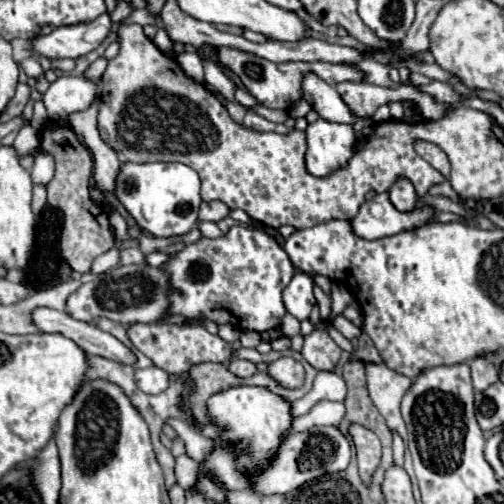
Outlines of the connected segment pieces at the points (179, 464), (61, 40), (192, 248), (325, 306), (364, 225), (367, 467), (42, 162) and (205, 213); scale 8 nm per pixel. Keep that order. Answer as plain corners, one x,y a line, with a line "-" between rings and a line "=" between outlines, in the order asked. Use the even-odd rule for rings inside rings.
186,453
176,459
176,479
182,489
190,489
194,485
194,477
198,477
198,463
190,459
=
104,13
88,23
56,27
50,35
34,37
32,45
40,55
48,59
64,59
64,57
76,59
94,51
108,37
110,29
112,21
108,13
=
240,225
230,227
228,233
216,239
200,237
196,243
190,243
182,251
172,253
170,261
164,263
160,269
168,273
166,297
170,307
168,313
158,323
202,327
202,321
212,321
216,325
234,325
240,331
258,331
258,333
280,327
280,321
286,315
282,291
294,277
294,265
274,235
270,235
260,227
248,229
=
316,287
316,299
318,299
318,307
320,307
320,317
322,321
330,317
330,297
324,295
318,287
=
380,193
374,199
366,201
362,209
358,211
358,217
350,221
354,225
354,233
366,239
380,239
388,235
396,235
402,231
412,231
422,227
434,217
432,205
414,207
412,211
398,211
390,199
388,193
=
352,425
350,433
354,437
356,445
356,457
358,457
358,467
360,467
360,477
366,485
370,485
374,471
380,465
382,457
382,445
380,439
366,427
362,425
=
40,153
36,159
34,159
34,167
30,171
32,175
32,181
34,183
48,183
54,175
54,157
50,153
=
202,201
200,203
200,213
198,213
198,217
202,219
202,221
220,221
220,219
224,219
224,217
228,217
228,205
226,203
222,203
222,201

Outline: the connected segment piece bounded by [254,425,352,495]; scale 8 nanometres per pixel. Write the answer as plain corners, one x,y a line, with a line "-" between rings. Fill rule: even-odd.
334,425
312,427
308,431
294,433
282,443
278,457
274,457
274,465
270,465
270,469
266,469
266,473
262,473
262,477
258,477
258,485
254,485
254,491
258,495
290,493
292,489
298,489
300,485
304,485
306,481
312,481
326,473
344,471
350,463
350,457
352,457
350,441

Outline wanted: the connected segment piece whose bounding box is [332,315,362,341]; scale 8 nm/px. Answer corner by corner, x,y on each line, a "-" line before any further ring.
338,315
338,317
334,319
334,323
332,323
332,325
334,325
334,327
336,327
336,329
346,337
346,339
350,339
350,341
352,341
352,339
356,339
356,337
360,337
360,333
362,333
362,329
360,329
360,327
356,327
356,325
351,321
344,319
342,315

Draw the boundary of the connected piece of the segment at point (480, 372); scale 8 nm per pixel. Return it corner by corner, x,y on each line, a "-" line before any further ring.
476,357
468,365
472,369
472,385
474,385
476,393
490,387
492,383
496,383
500,379
498,371
494,369
494,365
490,361
486,361
486,357

